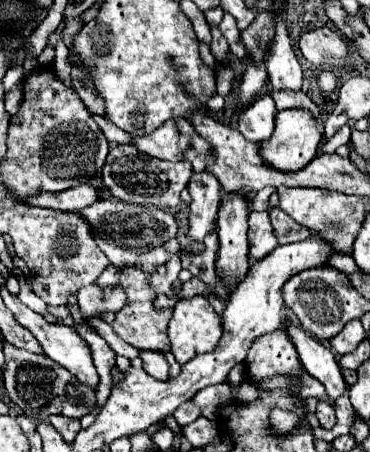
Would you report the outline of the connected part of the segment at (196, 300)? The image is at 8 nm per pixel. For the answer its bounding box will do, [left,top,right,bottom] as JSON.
[168,295,222,365]

